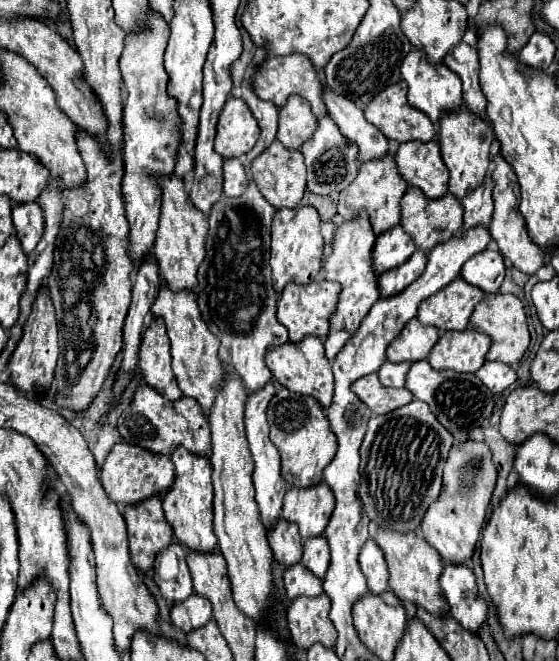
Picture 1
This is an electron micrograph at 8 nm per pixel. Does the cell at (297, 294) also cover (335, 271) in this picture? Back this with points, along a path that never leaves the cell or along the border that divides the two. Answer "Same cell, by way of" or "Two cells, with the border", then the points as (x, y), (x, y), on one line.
Two cells, with the border (324, 339), (329, 333), (328, 319), (335, 309), (337, 298), (341, 291), (340, 284), (326, 279)

